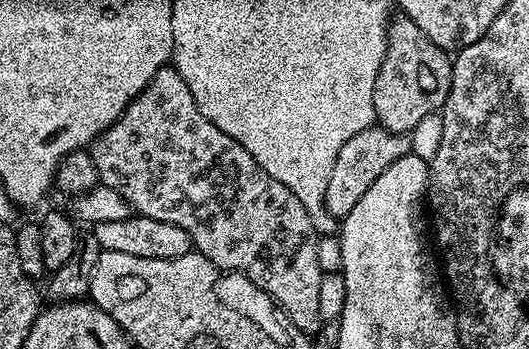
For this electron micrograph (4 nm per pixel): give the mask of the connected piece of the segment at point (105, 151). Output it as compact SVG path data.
M175 68L157 71L119 118L91 142L89 152L100 182L113 187L138 216L177 223L189 235L194 252L209 259L218 269L243 273L264 289L300 333L320 332L325 322L320 306L324 272L317 259L320 234L315 233L316 218L305 211L305 203L285 183L277 183L269 171L262 169L237 139L201 115L193 91L189 91Z

